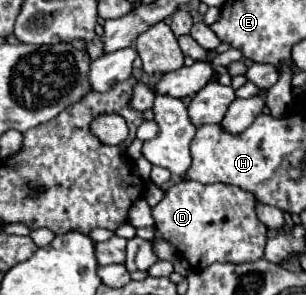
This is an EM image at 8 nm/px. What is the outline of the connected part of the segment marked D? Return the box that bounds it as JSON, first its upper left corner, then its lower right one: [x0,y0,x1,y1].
[153,179,267,269]

